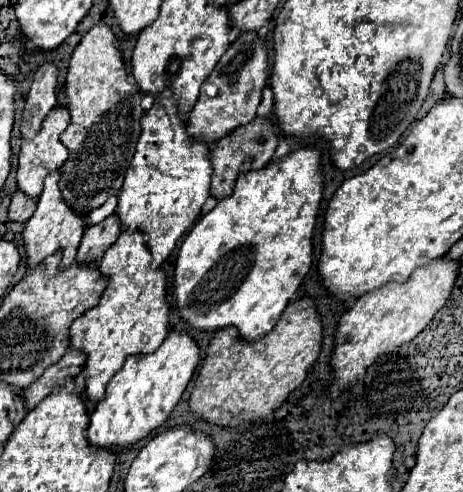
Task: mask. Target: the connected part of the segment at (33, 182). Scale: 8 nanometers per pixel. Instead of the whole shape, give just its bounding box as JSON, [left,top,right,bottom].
[17,106,71,196]

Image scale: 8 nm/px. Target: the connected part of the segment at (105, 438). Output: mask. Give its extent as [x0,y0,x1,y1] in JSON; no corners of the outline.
[87,330,199,450]

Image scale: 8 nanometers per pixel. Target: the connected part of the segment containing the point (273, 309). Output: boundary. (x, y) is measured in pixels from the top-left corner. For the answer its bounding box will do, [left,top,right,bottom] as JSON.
[175,146,323,340]

